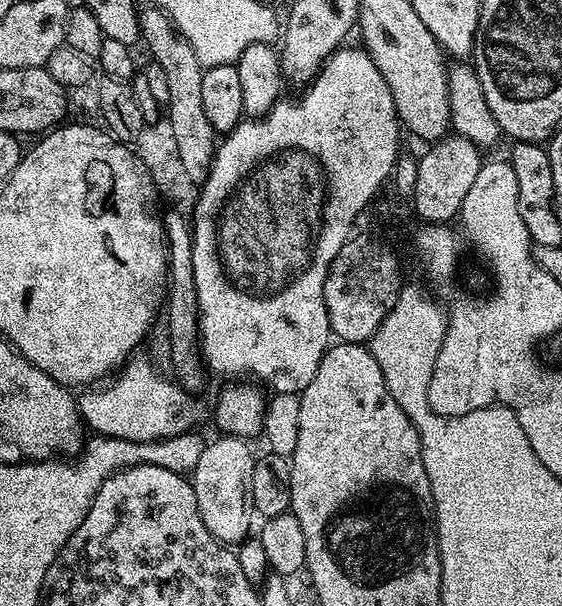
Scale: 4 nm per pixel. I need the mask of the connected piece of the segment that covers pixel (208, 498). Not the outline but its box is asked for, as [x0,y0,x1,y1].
[192,435,255,547]

